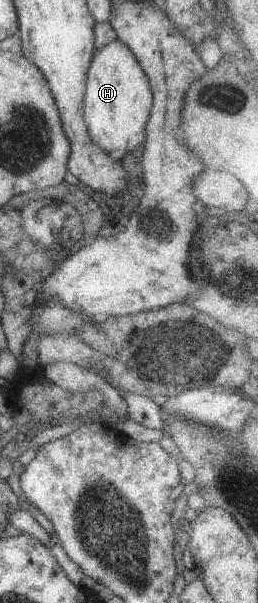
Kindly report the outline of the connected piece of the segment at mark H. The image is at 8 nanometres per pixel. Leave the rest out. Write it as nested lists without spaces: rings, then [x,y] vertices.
[[[119,39],[94,50],[86,72],[83,116],[87,134],[93,144],[107,152],[111,160],[143,144],[145,124],[152,107],[152,90],[148,78],[133,53]]]

